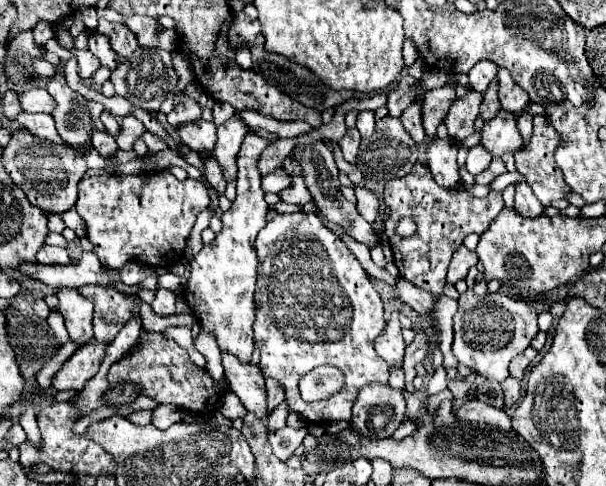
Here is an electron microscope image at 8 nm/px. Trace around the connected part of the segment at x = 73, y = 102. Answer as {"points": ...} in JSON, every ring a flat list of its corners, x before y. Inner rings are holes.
{"points":[[53,76,47,84,47,92,55,100,55,110,51,116,63,142,69,146,83,146,91,142,95,124,91,120,87,102,83,102,83,98,67,86,63,76]]}

